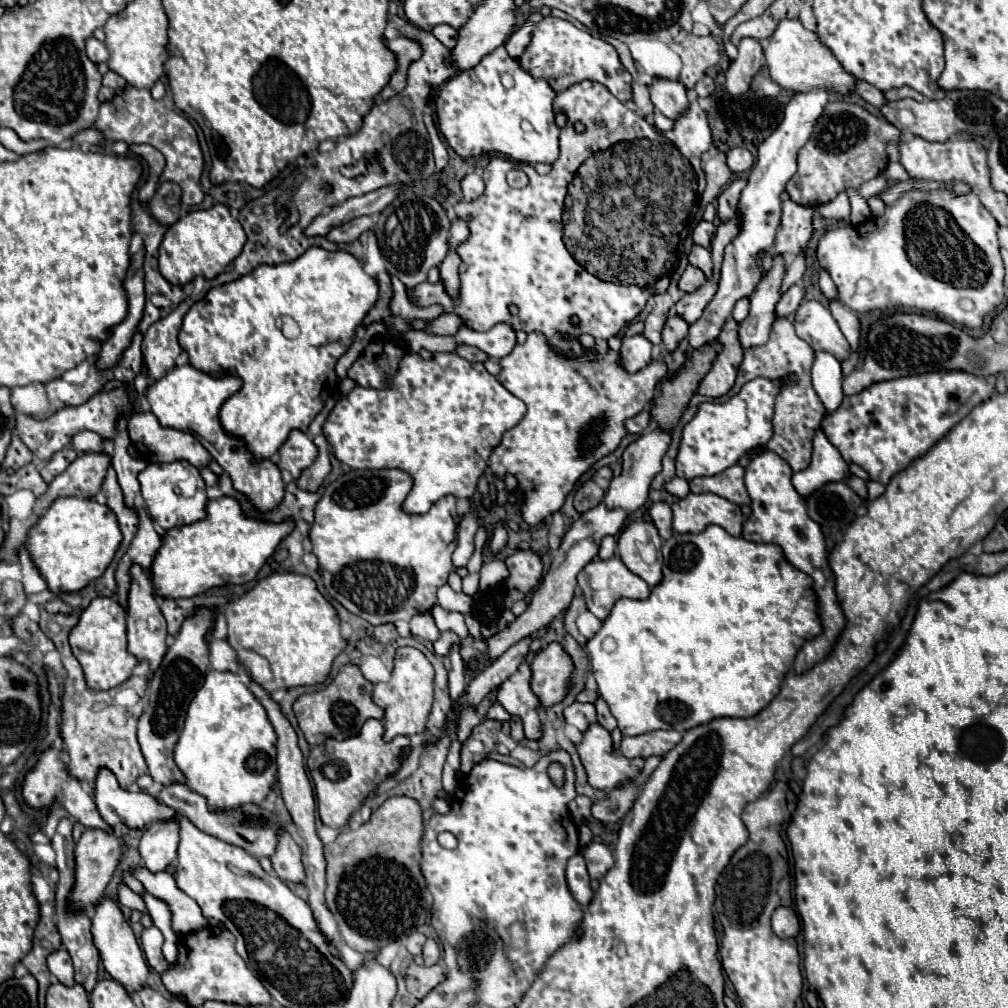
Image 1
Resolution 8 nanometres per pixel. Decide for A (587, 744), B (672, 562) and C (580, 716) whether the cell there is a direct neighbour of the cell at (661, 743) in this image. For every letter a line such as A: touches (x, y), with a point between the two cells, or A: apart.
A: touches (628, 757)
B: touches (654, 731)
C: apart

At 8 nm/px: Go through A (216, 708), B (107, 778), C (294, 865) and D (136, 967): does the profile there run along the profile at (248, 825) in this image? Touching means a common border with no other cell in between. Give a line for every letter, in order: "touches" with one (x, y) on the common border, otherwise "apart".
A: touches (219, 809)
B: touches (166, 805)
C: touches (277, 841)
D: apart

